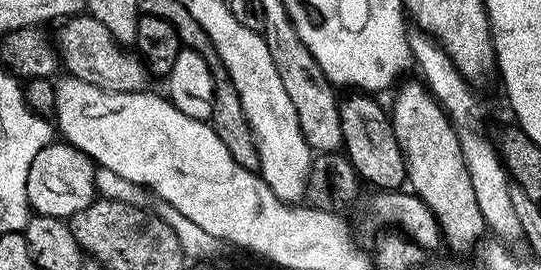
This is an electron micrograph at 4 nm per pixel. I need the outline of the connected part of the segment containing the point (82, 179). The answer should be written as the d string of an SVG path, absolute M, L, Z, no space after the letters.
M51 142L48 146L44 146L44 150L40 150L40 154L36 154L36 158L32 158L32 166L28 166L26 193L28 194L31 209L40 216L69 218L76 215L77 212L87 208L96 199L95 171L96 165L94 161L89 156L84 155L78 148L73 148L71 144Z

